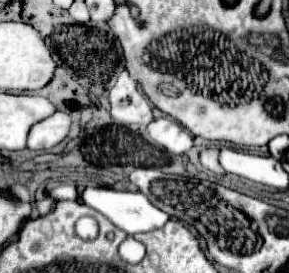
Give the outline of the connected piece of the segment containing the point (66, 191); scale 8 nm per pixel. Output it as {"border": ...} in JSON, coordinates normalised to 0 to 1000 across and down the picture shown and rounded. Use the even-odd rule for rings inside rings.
{"border":[[[208,674],[187,696],[173,696],[173,725],[187,725],[194,740],[208,740],[208,733],[263,733],[270,711],[263,711],[263,689],[249,674]]]}

